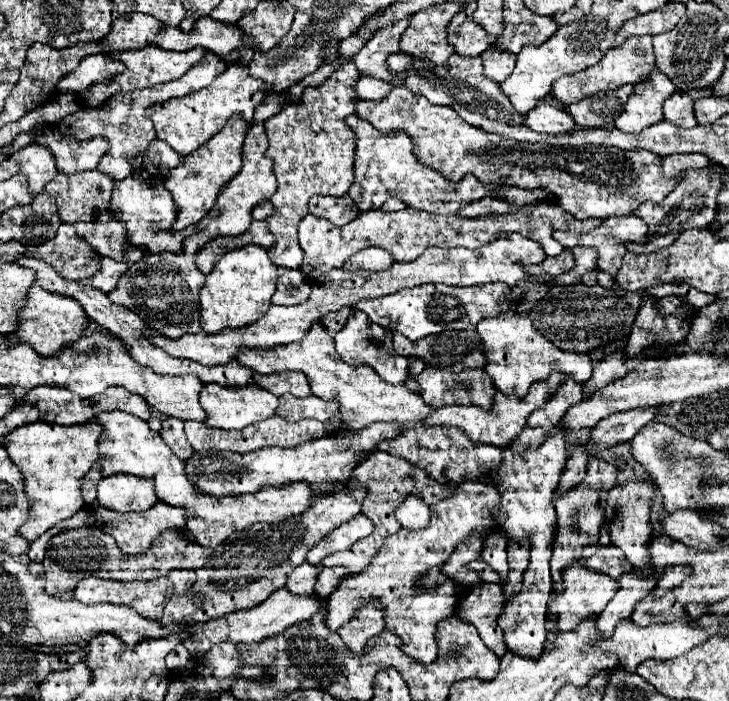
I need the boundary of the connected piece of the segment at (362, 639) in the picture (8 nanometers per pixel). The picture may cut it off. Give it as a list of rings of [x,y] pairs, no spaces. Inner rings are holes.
[[[370,601],[360,607],[354,617],[340,627],[340,637],[352,653],[360,653],[366,647],[366,641],[384,629],[384,611],[380,601]]]

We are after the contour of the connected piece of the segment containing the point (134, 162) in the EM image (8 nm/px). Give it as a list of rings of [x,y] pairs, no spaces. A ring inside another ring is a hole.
[[[210,53],[210,57],[206,57],[206,61],[202,61],[202,65],[194,65],[194,69],[190,69],[190,73],[186,73],[186,77],[180,77],[174,83],[146,87],[146,89],[138,89],[134,93],[116,93],[106,101],[106,109],[102,109],[102,107],[100,109],[92,109],[92,107],[78,109],[76,113],[62,119],[56,125],[56,129],[60,133],[76,137],[76,139],[108,137],[110,151],[102,157],[102,161],[98,165],[98,171],[102,171],[102,173],[106,173],[114,179],[124,179],[124,177],[128,177],[128,175],[132,175],[134,171],[140,169],[142,157],[144,157],[150,141],[156,139],[154,125],[146,117],[148,105],[154,105],[154,103],[160,103],[160,101],[166,101],[166,99],[172,99],[172,97],[184,97],[186,93],[204,89],[206,85],[210,85],[210,81],[214,81],[214,77],[218,77],[226,69],[228,69],[228,65],[222,65],[222,59],[216,57],[214,53]]]

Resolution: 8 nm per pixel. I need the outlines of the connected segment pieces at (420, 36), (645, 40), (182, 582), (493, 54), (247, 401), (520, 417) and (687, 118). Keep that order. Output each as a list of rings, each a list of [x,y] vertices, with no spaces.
[[[442,3],[414,13],[408,29],[402,33],[400,47],[406,53],[428,59],[434,65],[442,65],[454,53],[454,47],[446,41],[446,29],[452,17],[464,9],[466,3]]]
[[[632,37],[628,39],[622,47],[610,49],[610,53],[606,53],[602,57],[602,61],[594,67],[588,67],[580,73],[574,75],[566,75],[560,77],[554,85],[552,85],[552,93],[556,95],[556,99],[564,105],[568,103],[576,103],[582,97],[590,97],[598,91],[610,91],[610,89],[618,89],[626,83],[640,83],[648,73],[654,71],[654,53],[652,53],[652,37]]]
[[[175,569],[165,577],[149,581],[104,581],[104,579],[96,579],[96,577],[86,577],[82,581],[78,581],[78,585],[74,587],[76,591],[72,593],[78,601],[86,603],[86,605],[94,605],[94,603],[112,603],[112,605],[126,605],[132,607],[138,615],[142,615],[144,619],[152,619],[158,621],[162,619],[162,609],[164,609],[164,601],[174,593],[182,594],[190,589],[196,579],[194,570]]]
[[[490,47],[486,53],[480,55],[484,61],[484,73],[492,81],[500,83],[510,77],[514,65],[516,65],[516,55],[498,47]]]
[[[214,383],[204,385],[200,391],[200,403],[206,411],[206,427],[216,427],[216,429],[244,429],[250,423],[264,421],[276,413],[278,407],[278,397],[268,393],[266,389],[260,387],[218,387]]]
[[[552,373],[550,375],[550,381],[538,381],[530,387],[526,399],[518,399],[514,395],[504,395],[504,393],[496,393],[494,397],[494,407],[492,411],[484,411],[480,407],[462,407],[462,405],[452,405],[452,407],[442,407],[438,409],[438,413],[428,421],[428,423],[438,423],[438,425],[448,425],[452,421],[454,427],[460,427],[466,435],[470,435],[472,441],[482,441],[482,443],[488,443],[488,445],[496,445],[496,447],[506,447],[508,441],[512,441],[520,431],[522,427],[526,425],[526,419],[528,415],[542,407],[546,403],[546,397],[550,397],[558,385],[562,385],[564,377],[560,373]]]
[[[676,91],[672,97],[664,101],[664,119],[680,127],[694,127],[698,123],[696,123],[692,107],[694,107],[694,101],[686,93]]]

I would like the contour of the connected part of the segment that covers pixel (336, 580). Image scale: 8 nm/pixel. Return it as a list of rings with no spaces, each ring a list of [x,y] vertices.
[[[324,567],[320,571],[318,581],[316,581],[316,593],[318,593],[318,597],[330,597],[330,593],[334,593],[334,589],[340,585],[340,581],[344,577],[348,577],[348,575],[352,575],[352,573],[346,567],[332,567],[332,569]]]

